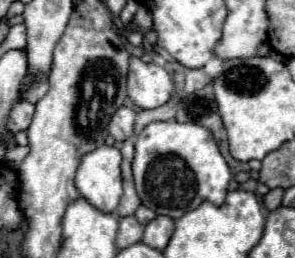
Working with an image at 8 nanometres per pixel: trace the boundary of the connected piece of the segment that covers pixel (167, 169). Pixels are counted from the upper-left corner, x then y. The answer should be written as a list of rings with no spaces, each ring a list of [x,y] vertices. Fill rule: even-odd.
[[[165,120],[147,124],[137,136],[131,168],[141,202],[155,214],[171,218],[183,216],[185,210],[199,206],[203,200],[221,204],[231,180],[231,170],[221,156],[213,134],[195,122]]]

